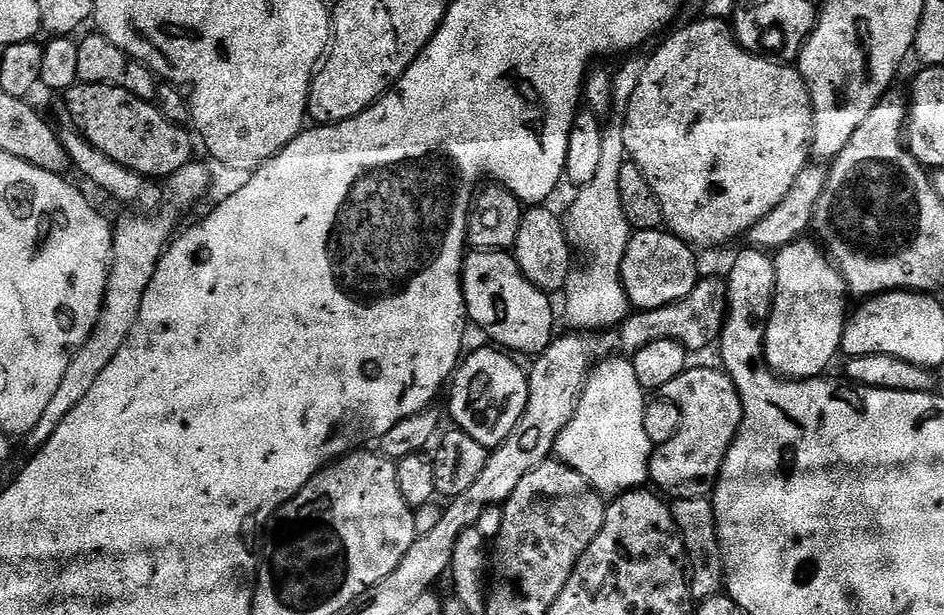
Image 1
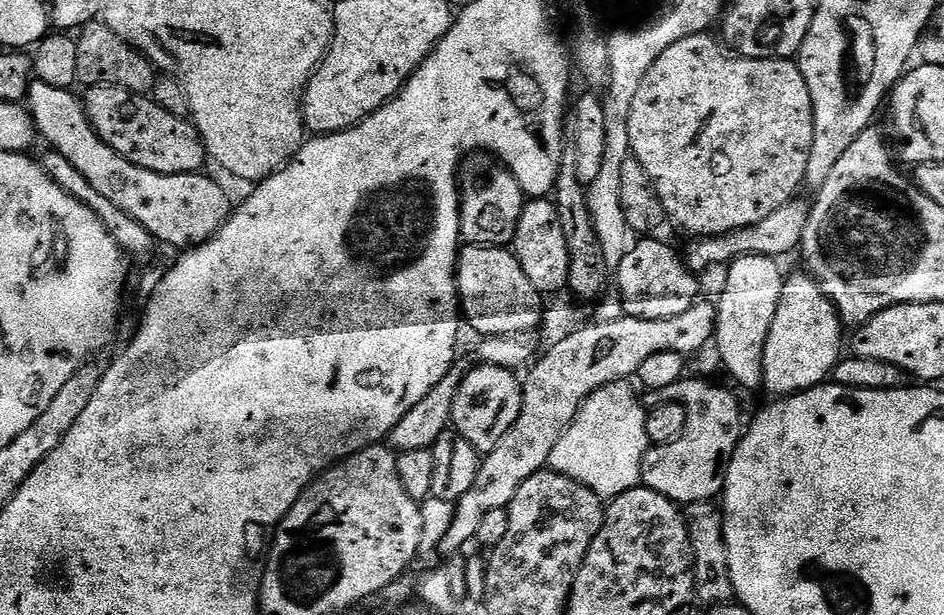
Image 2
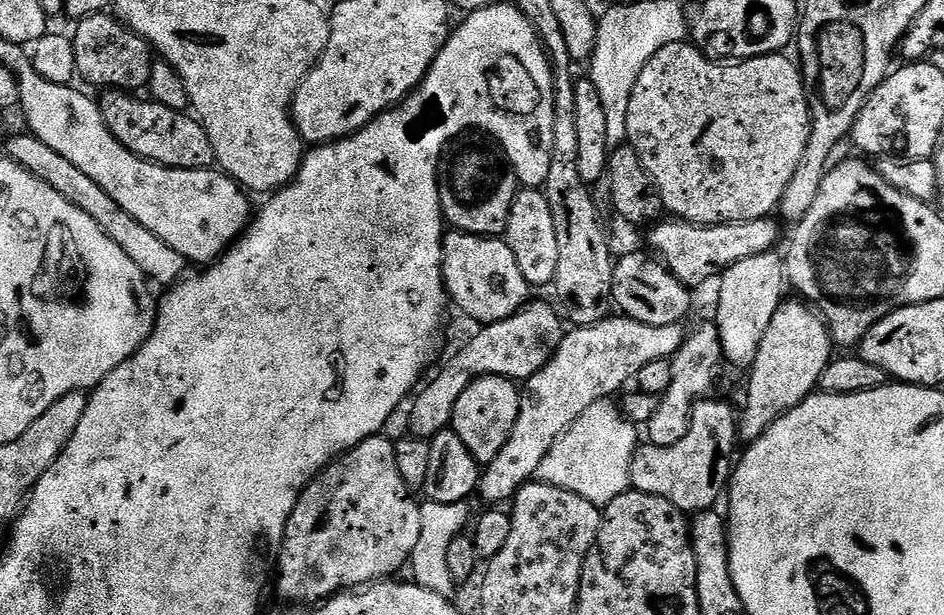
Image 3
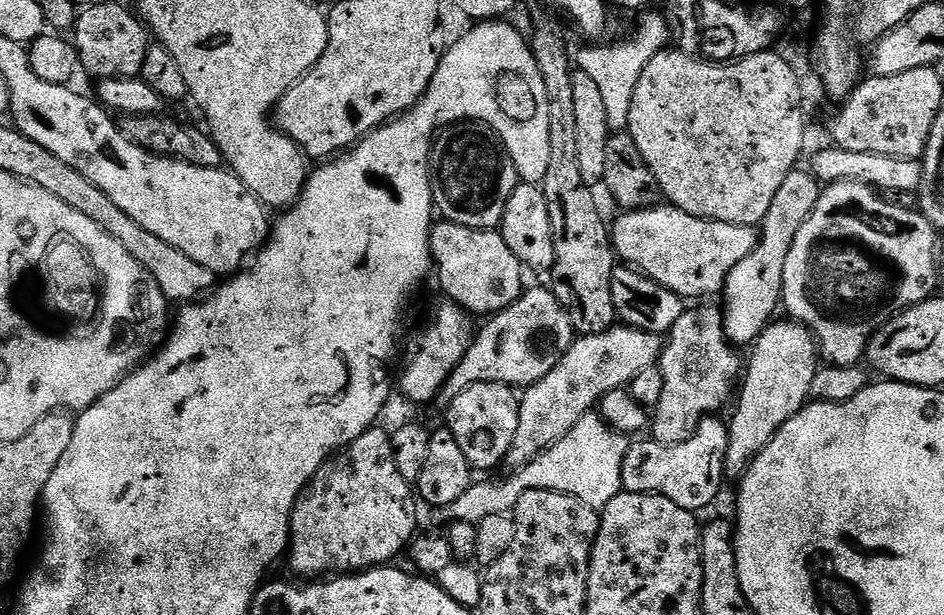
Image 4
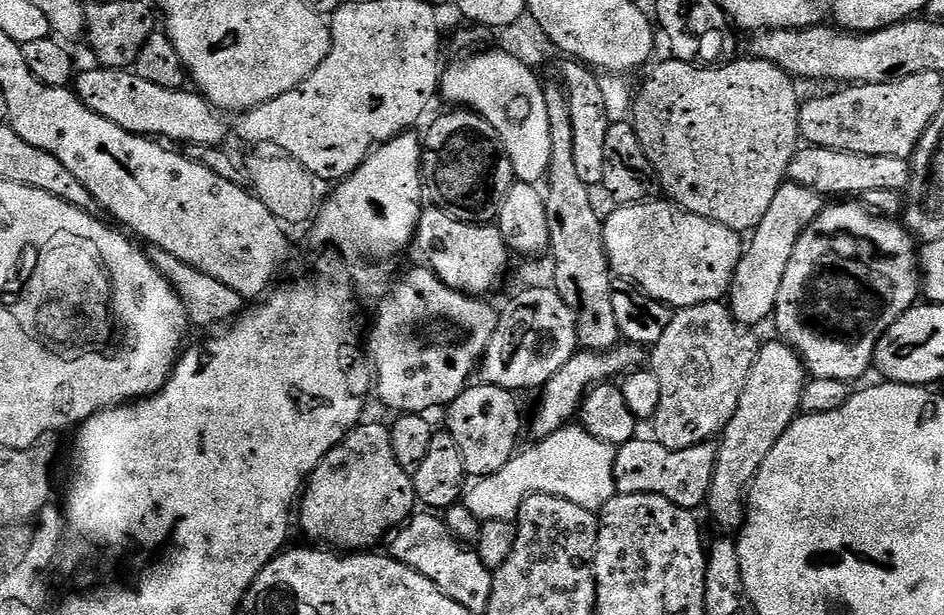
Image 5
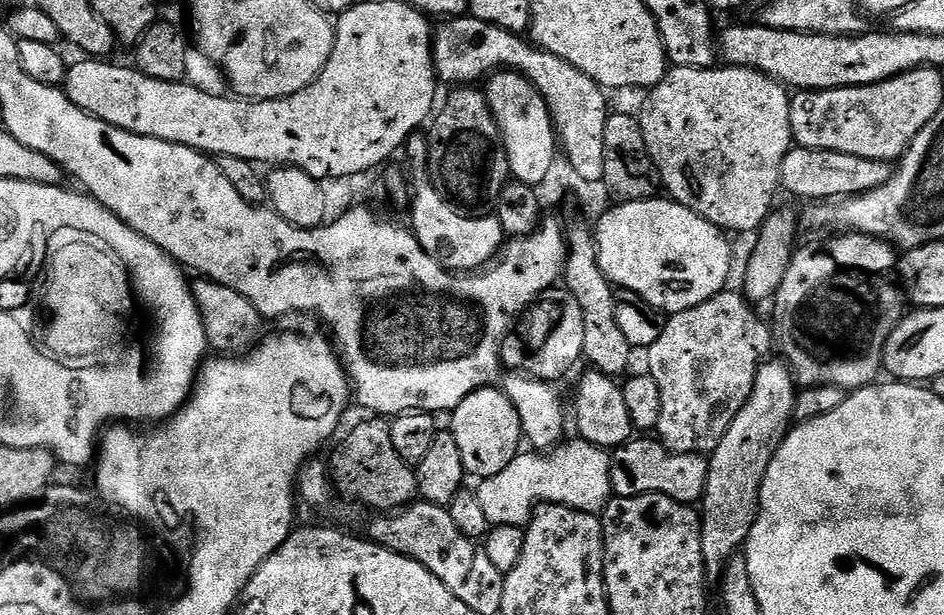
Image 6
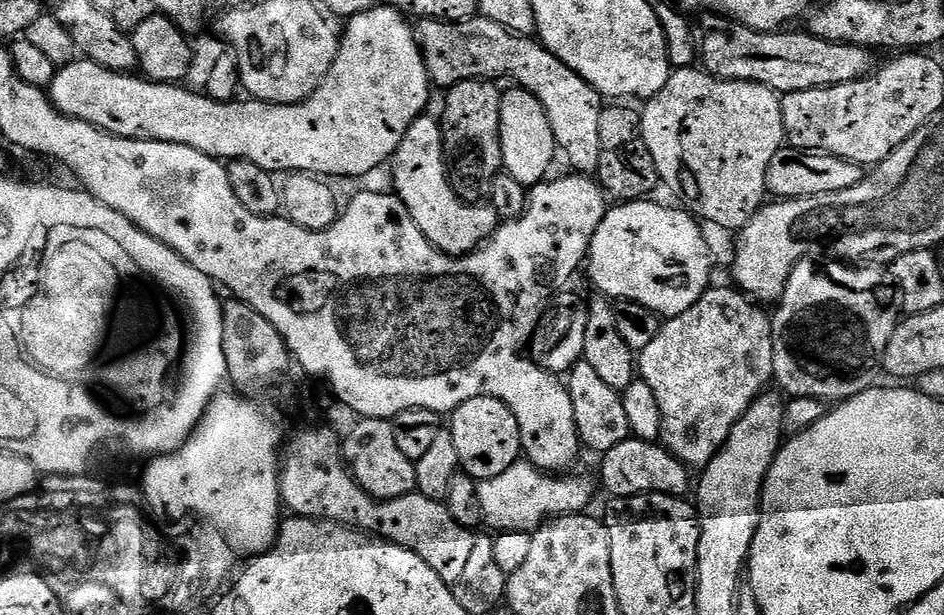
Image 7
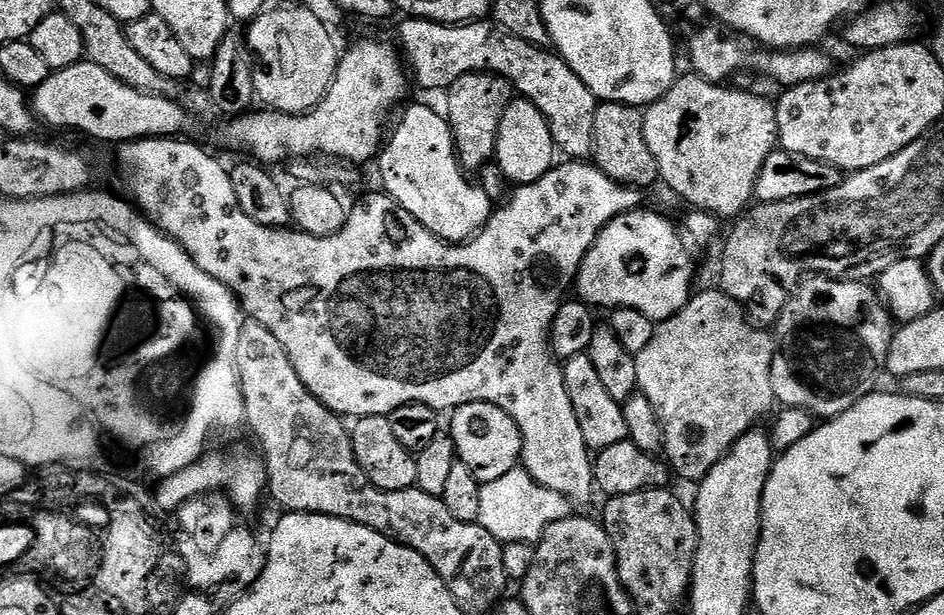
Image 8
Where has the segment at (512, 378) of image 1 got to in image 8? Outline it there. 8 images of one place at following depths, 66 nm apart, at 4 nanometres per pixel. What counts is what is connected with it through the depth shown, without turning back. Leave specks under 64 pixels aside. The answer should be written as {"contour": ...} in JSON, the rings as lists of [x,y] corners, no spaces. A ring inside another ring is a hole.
{"contour":[[[470,402],[451,413],[452,429],[450,435],[456,447],[456,458],[459,463],[474,474],[482,485],[495,482],[502,474],[510,474],[520,463],[522,454],[522,436],[514,418],[490,402]]]}

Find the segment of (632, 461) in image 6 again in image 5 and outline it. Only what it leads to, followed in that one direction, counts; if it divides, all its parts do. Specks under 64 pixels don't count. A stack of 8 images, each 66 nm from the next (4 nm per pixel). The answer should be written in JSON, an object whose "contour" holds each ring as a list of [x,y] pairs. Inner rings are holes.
{"contour":[[[628,440],[619,445],[614,462],[614,482],[619,494],[658,494],[670,498],[683,508],[699,509],[712,493],[714,470],[716,469],[715,443],[699,444],[690,450],[671,452],[669,448],[651,446],[644,448],[640,440]]]}

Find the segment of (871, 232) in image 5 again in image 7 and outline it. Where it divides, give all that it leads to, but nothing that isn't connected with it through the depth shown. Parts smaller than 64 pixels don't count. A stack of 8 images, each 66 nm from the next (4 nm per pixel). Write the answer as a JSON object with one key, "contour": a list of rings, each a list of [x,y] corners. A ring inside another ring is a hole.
{"contour":[[[812,258],[794,266],[775,305],[776,316],[774,312],[771,317],[774,342],[772,374],[785,397],[843,402],[877,383],[876,375],[881,375],[884,351],[898,323],[897,317],[880,312],[880,300],[875,292],[880,284],[880,272],[876,266],[849,266],[843,262],[817,262]]]}

